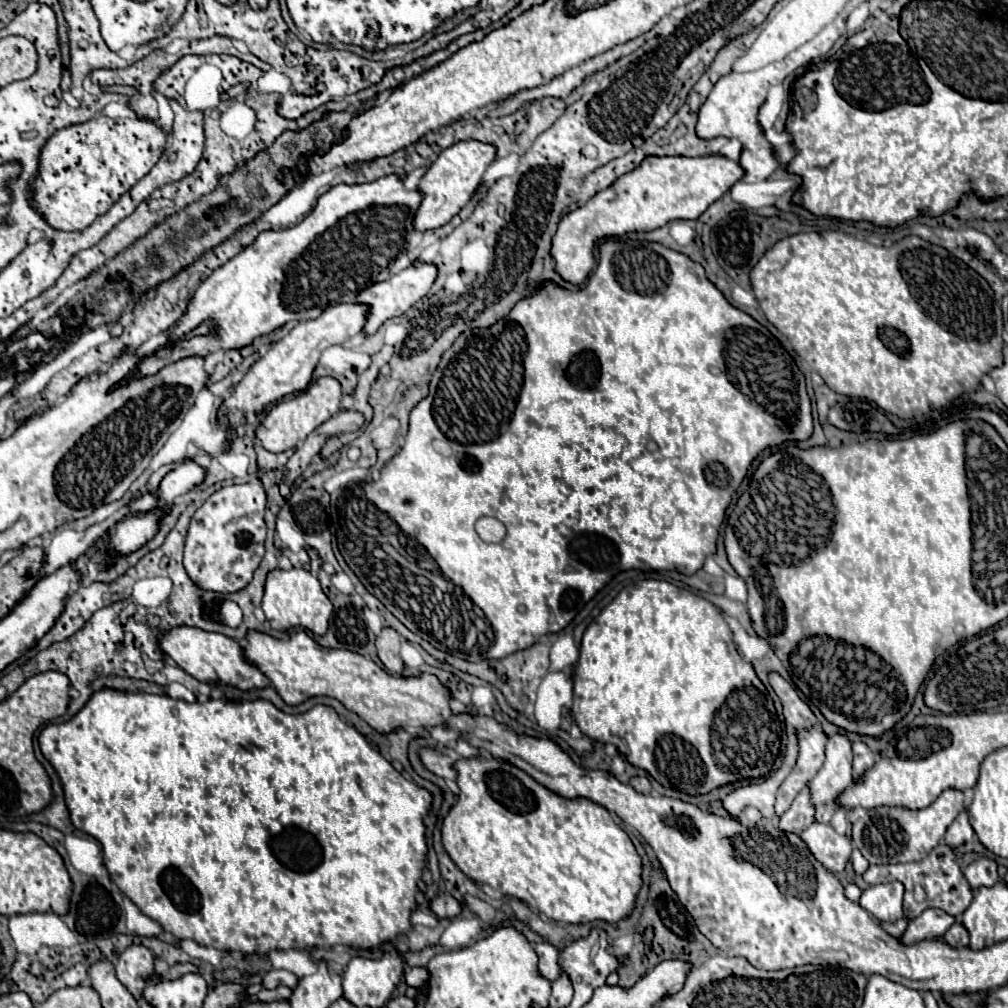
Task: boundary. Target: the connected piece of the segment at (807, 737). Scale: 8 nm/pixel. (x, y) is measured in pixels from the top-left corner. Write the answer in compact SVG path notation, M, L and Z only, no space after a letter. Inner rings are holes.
M808 729L798 733L798 743L800 743L800 755L798 761L792 769L792 773L786 777L786 781L778 789L776 797L776 815L782 815L788 811L792 805L794 797L814 779L818 769L824 763L824 745L826 745L826 735L818 729Z

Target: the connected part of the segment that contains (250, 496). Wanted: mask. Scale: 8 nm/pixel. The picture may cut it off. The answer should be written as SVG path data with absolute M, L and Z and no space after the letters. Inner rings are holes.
M258 479L244 485L228 485L210 495L192 515L186 543L184 569L202 591L236 593L250 581L264 557L266 493Z

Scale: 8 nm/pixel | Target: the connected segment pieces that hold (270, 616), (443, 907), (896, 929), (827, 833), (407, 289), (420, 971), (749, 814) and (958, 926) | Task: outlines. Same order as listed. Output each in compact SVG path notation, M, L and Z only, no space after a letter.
M274 569L266 579L262 611L276 631L288 631L290 627L310 629L314 635L324 635L328 629L328 621L332 615L332 603L324 595L320 581L306 569Z
M440 893L434 901L432 901L432 911L436 913L436 917L440 917L440 919L444 919L444 917L456 917L456 915L460 915L460 911L462 911L462 905L452 897L452 895L448 895L448 893Z
M900 919L898 923L880 923L880 925L882 925L882 929L884 929L886 933L890 933L892 937L898 937L898 939L900 939L900 937L904 935L908 923L906 923L906 919Z
M812 823L806 831L800 833L800 839L830 873L844 871L852 853L850 839L838 835L832 827L826 827L822 823Z
M422 265L422 267L408 267L404 271L400 271L398 275L382 281L382 283L374 283L372 287L368 287L366 291L362 291L358 297L356 297L356 303L362 303L362 305L368 305L370 311L366 315L366 323L364 323L364 329L362 333L364 335L374 335L378 331L378 327L386 321L386 319L392 319L392 317L400 317L402 313L406 313L420 297L424 297L428 293L428 289L432 287L436 279L436 267L434 265Z
M412 967L405 971L404 981L408 986L421 987L428 983L429 972L425 967Z
M746 807L746 809L742 811L742 815L738 817L738 821L740 821L744 827L752 827L752 825L756 825L760 819L762 819L760 811L758 811L758 809L752 809L752 807Z
M954 923L946 935L944 935L944 943L948 943L950 947L956 947L956 949L962 949L968 945L968 931L962 927L962 923Z

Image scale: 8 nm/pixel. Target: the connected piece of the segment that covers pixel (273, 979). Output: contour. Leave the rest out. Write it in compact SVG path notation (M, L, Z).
M272 969L264 975L262 979L262 987L264 989L276 989L278 985L286 985L290 989L294 989L298 985L298 977L290 971L282 971L282 969Z

